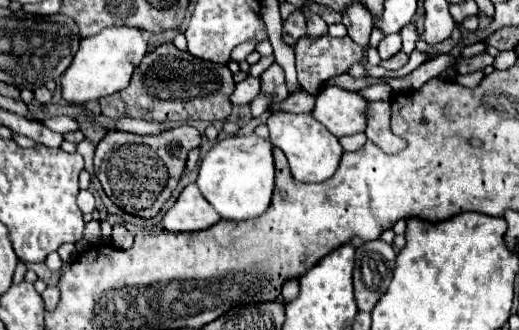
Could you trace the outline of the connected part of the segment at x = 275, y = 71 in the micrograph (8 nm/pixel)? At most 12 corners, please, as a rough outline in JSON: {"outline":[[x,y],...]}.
{"outline":[[272,64],[260,76],[260,92],[272,96],[270,106],[290,94],[284,70]]}

